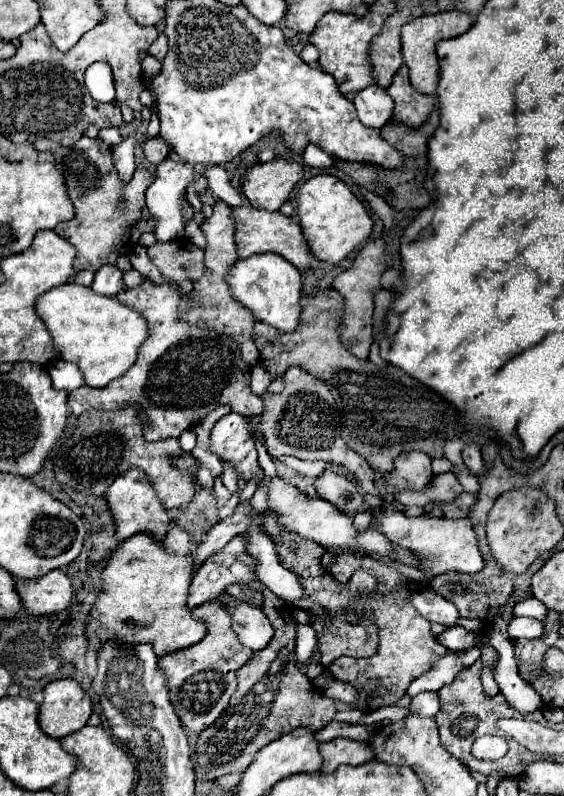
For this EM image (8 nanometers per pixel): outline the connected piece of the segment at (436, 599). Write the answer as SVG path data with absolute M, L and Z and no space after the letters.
M430 588L420 590L420 594L414 594L412 604L428 622L438 622L446 628L458 624L458 618L460 618L458 608L450 600L446 600L442 594Z

